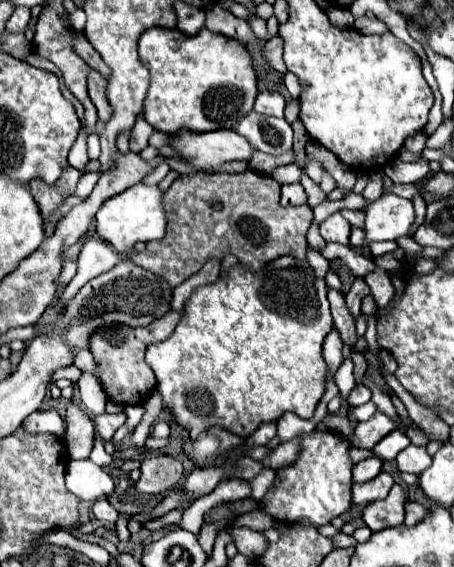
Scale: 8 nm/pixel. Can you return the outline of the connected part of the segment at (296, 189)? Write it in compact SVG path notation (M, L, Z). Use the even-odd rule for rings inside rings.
M301 183L281 185L281 205L283 207L297 207L297 205L305 205L305 203L307 203L307 195L305 195Z

